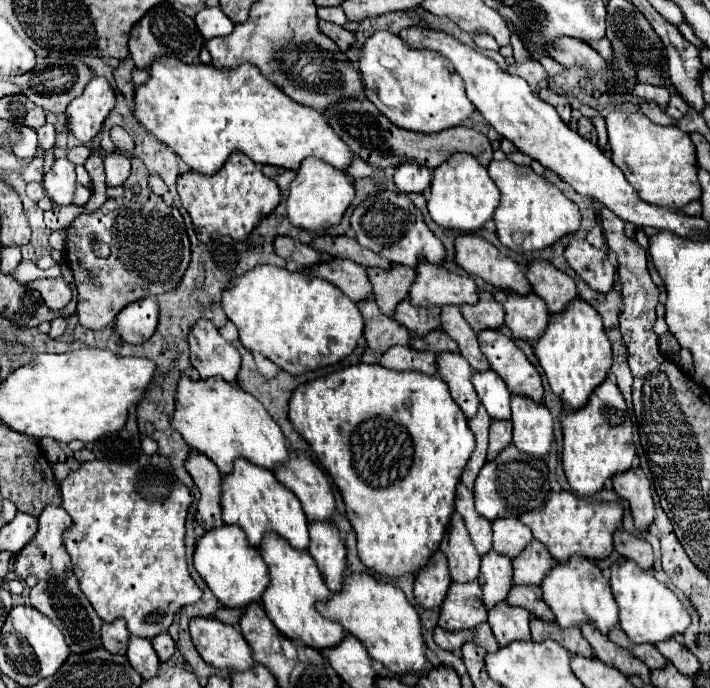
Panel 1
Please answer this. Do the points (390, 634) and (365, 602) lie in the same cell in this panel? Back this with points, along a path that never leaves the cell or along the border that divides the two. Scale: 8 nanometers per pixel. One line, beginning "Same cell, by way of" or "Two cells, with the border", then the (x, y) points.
Same cell, by way of (378, 630)

